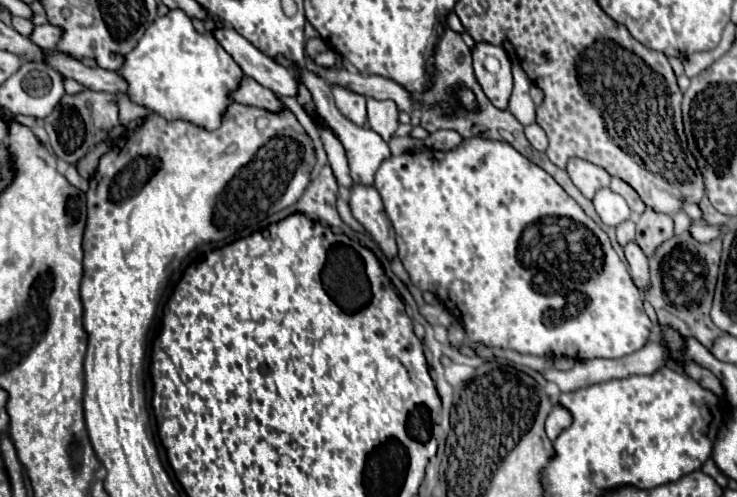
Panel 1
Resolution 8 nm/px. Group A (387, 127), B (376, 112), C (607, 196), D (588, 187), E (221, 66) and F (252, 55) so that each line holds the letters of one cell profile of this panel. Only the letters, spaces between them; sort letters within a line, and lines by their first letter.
A B
C
D
E
F

